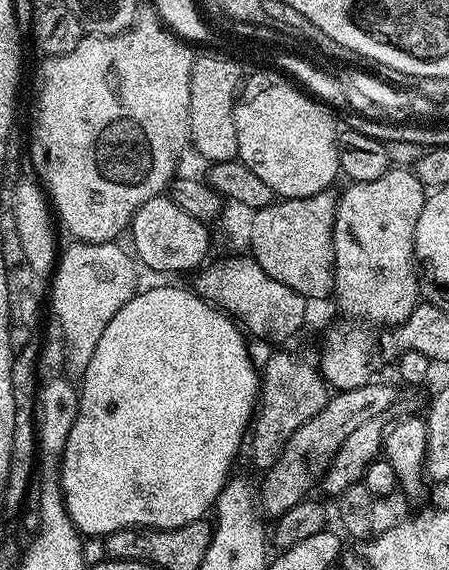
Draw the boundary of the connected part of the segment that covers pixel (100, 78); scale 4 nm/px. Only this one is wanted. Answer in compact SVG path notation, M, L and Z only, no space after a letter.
M151 18L143 24L137 23L126 32L117 36L85 35L84 39L65 56L54 56L45 59L44 81L40 84L40 109L36 112L36 133L32 136L32 168L36 171L35 179L42 185L47 199L52 200L66 231L76 240L107 244L115 241L129 231L132 215L150 198L161 195L177 175L176 163L184 156L184 147L190 144L188 119L190 118L190 78L194 52L175 32L169 30L159 19Z

